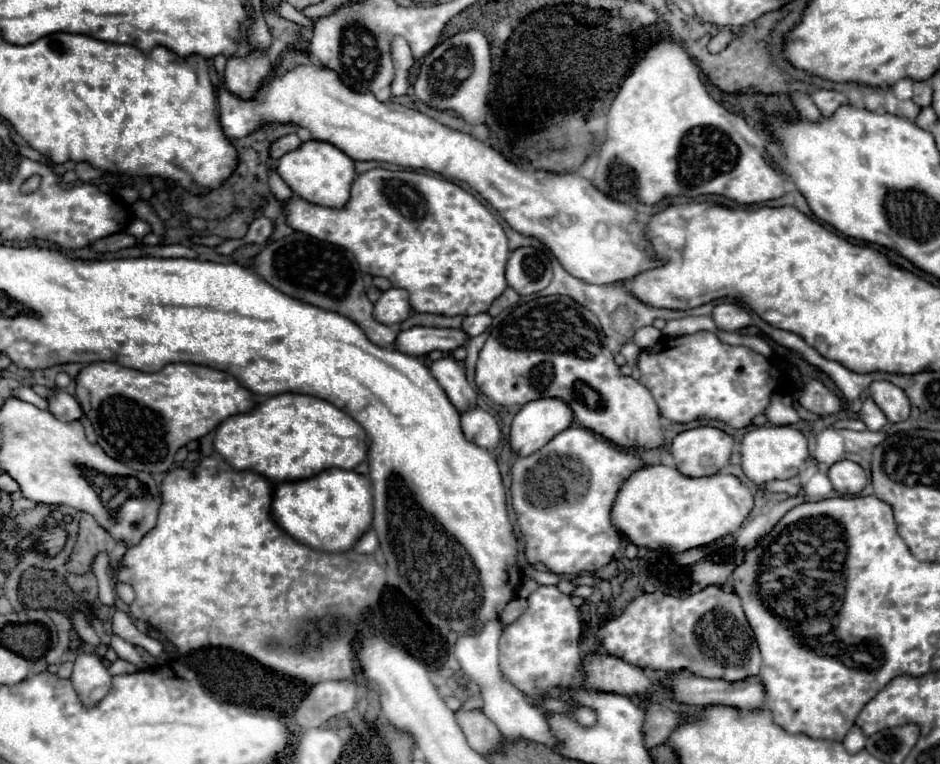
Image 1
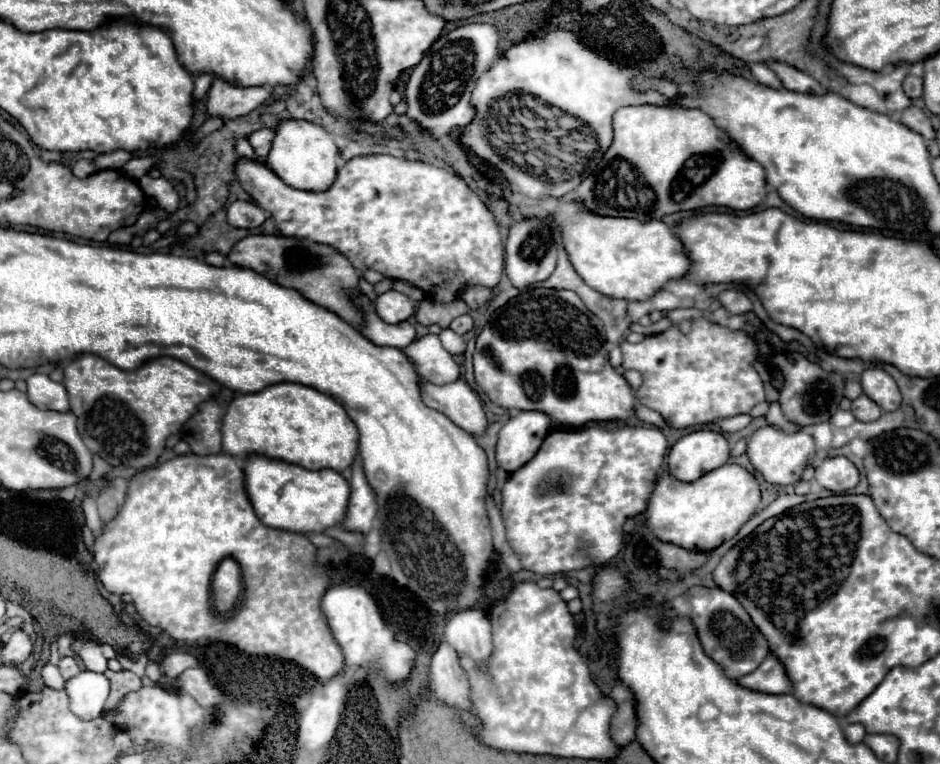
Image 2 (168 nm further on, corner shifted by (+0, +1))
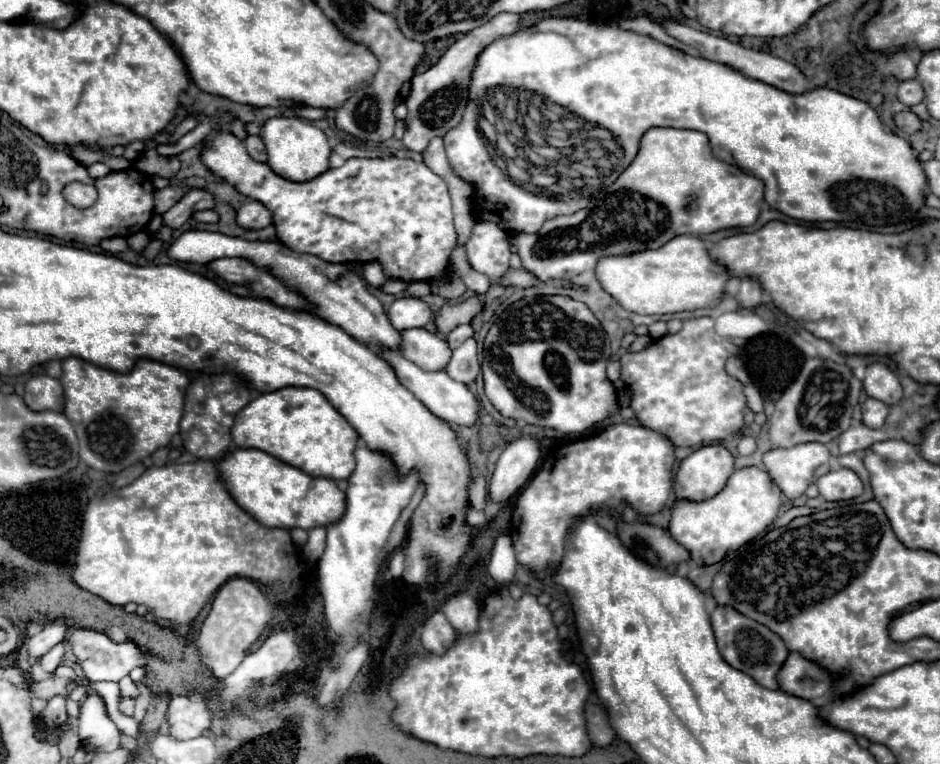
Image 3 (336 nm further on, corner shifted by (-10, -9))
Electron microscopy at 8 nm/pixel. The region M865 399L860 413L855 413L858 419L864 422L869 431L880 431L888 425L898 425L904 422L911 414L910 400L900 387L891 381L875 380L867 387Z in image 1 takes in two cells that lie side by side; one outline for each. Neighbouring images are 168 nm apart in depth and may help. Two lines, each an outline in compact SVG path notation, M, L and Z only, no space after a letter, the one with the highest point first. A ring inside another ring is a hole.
M872 381L867 387L867 395L886 415L890 426L904 422L911 414L910 400L906 393L891 381Z
M864 397L865 399L859 403L862 405L860 413L855 413L858 419L864 422L864 425L869 431L880 431L888 427L889 422L886 415L883 414L882 410L871 397Z

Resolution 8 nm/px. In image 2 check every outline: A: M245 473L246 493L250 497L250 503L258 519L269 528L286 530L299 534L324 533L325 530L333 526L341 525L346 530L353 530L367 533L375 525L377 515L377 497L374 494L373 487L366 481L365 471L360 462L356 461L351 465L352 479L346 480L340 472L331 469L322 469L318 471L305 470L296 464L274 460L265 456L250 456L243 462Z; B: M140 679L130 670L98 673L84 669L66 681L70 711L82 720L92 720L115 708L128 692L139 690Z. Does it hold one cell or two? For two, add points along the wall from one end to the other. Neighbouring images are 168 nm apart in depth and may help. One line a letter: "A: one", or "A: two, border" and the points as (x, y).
A: two, border (349, 481), (350, 493), (347, 496), (346, 513), (343, 516), (341, 525)
B: two, border (104, 673), (110, 682), (109, 694), (104, 702), (105, 709)

